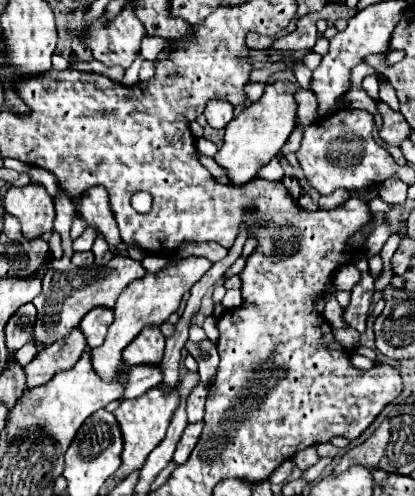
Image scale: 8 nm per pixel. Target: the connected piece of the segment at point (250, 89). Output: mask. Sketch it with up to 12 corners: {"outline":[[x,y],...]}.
{"outline":[[250,82],[246,86],[248,102],[258,102],[264,94],[264,82]]}

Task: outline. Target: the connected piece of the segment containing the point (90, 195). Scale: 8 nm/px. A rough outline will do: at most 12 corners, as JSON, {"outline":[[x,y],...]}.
{"outline":[[90,188],[78,214],[110,248],[122,242],[108,192]]}

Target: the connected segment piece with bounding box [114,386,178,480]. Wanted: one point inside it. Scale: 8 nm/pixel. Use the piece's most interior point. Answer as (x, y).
(143, 421)

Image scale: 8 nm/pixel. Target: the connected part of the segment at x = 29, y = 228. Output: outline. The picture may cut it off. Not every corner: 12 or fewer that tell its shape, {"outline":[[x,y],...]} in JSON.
{"outline":[[38,184],[8,188],[4,210],[28,240],[52,232],[54,202]]}

